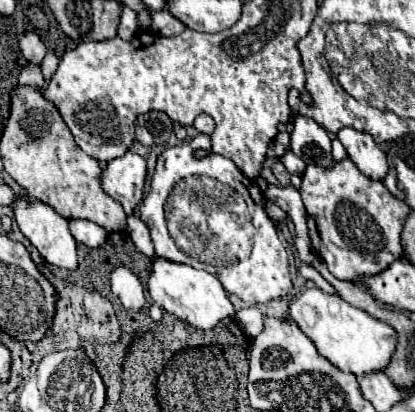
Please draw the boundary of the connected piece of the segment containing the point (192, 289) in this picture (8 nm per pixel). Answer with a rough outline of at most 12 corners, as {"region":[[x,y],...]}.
{"region":[[154,257],[152,301],[212,329],[236,311],[216,275]]}

